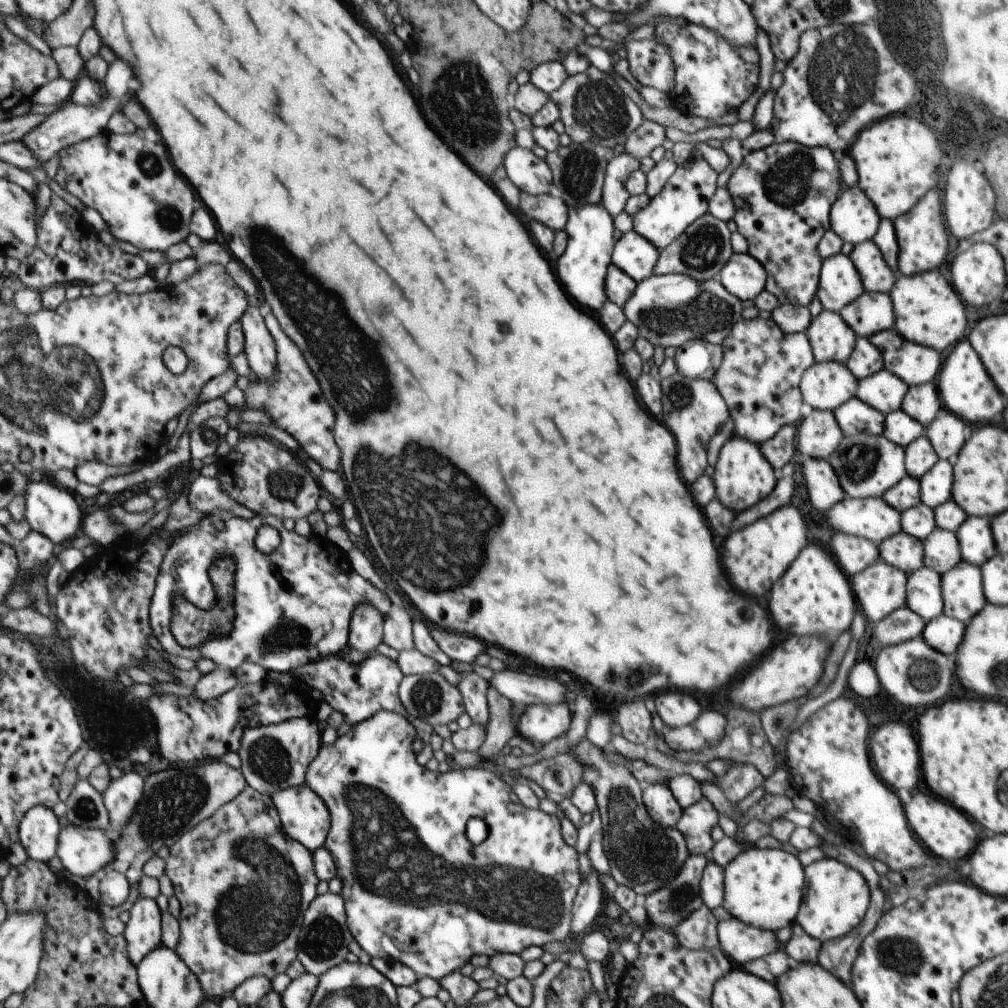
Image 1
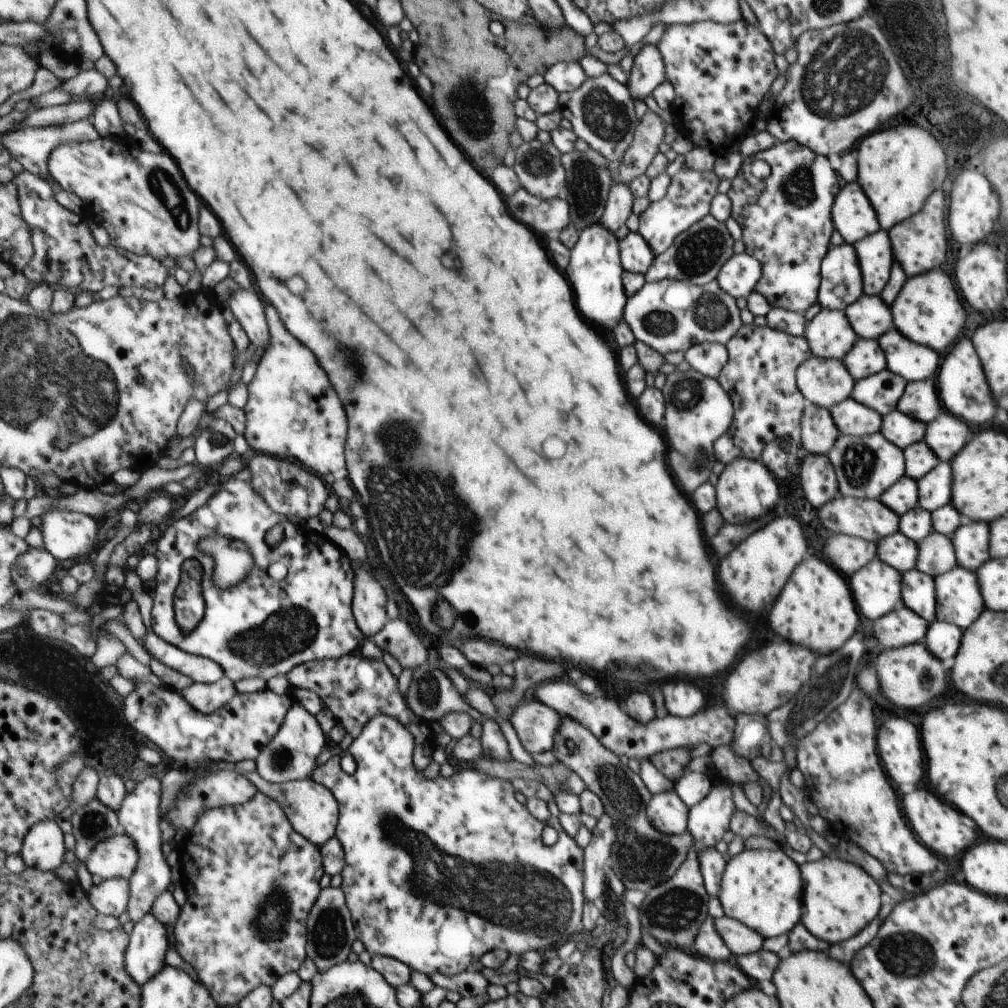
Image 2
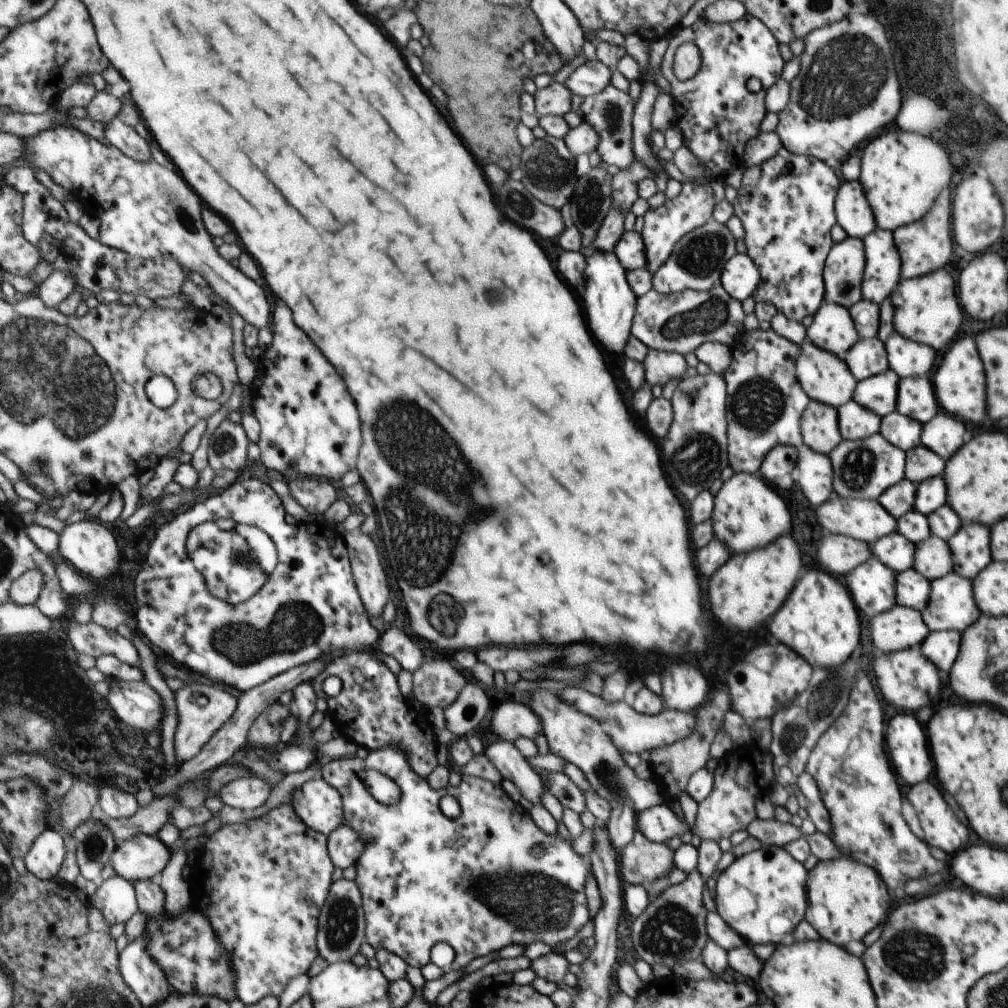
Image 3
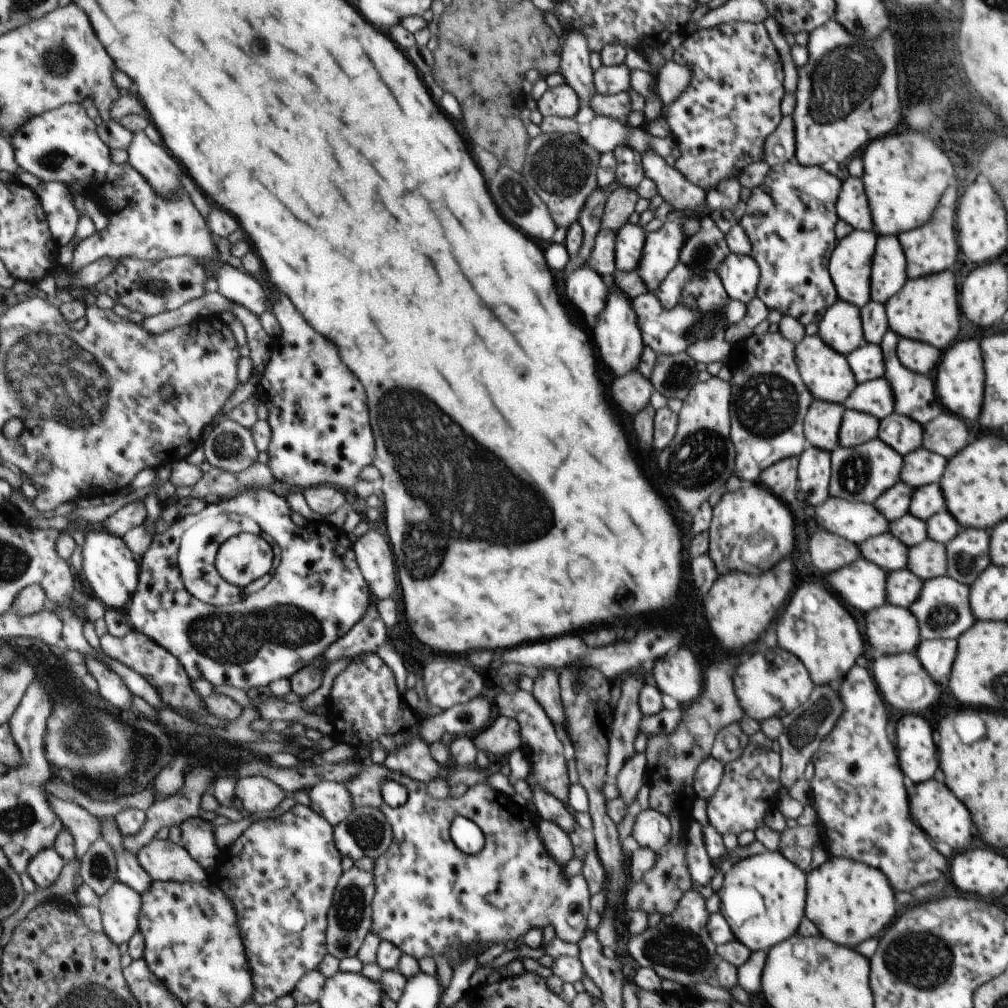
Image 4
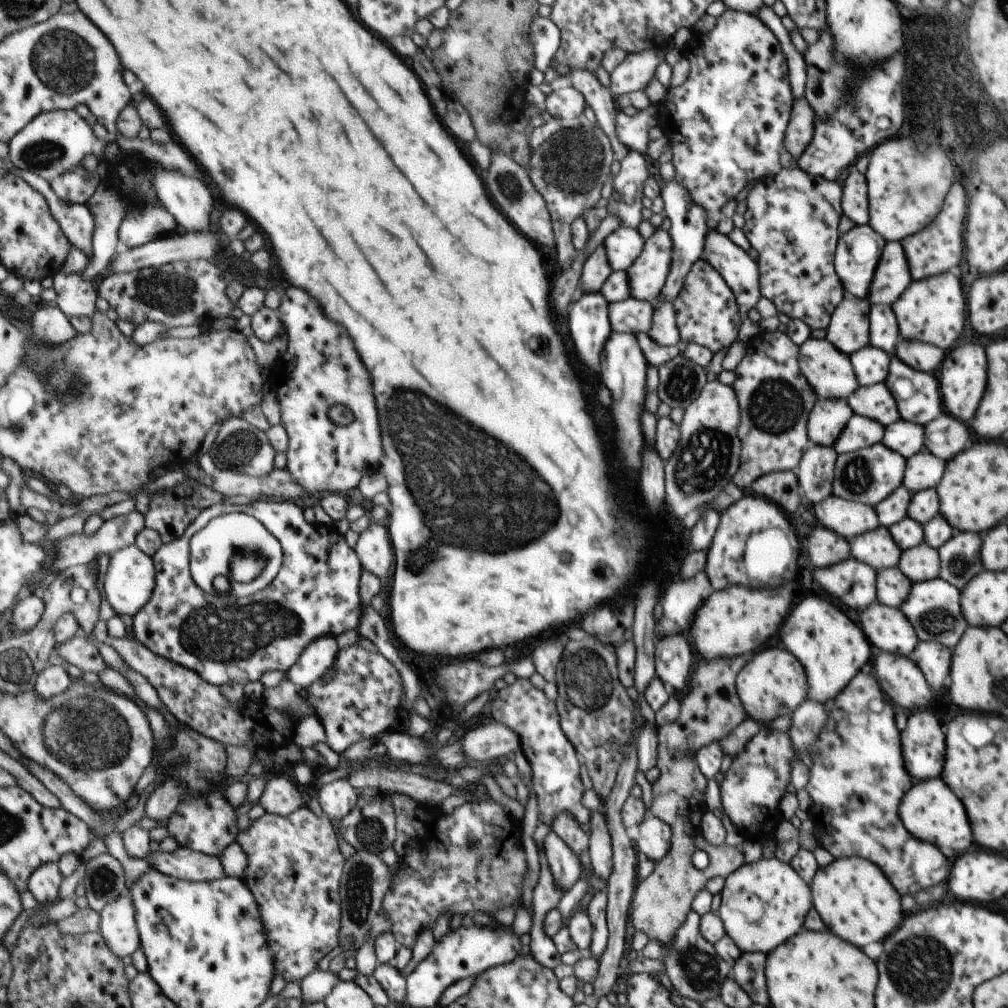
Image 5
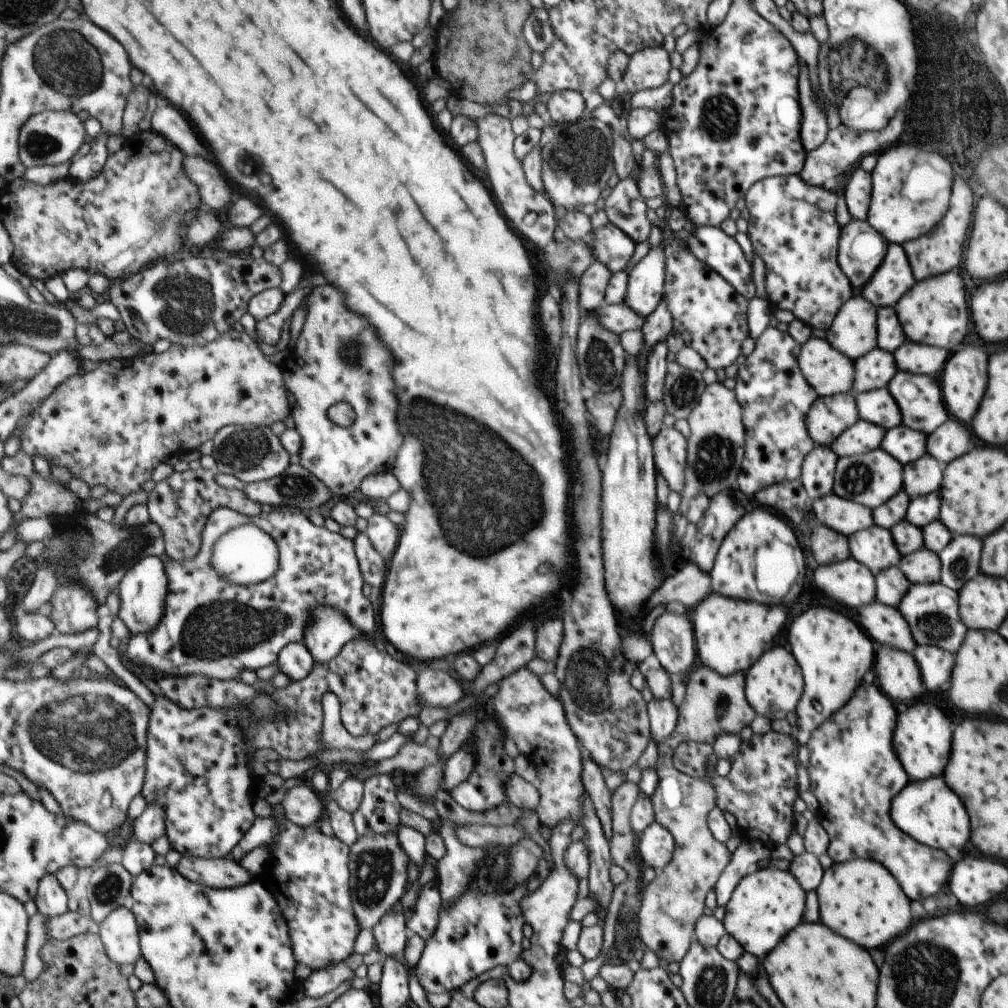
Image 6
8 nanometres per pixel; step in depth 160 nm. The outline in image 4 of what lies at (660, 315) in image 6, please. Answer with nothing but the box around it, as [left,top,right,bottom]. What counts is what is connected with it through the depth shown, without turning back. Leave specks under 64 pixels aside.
[640,151,706,240]

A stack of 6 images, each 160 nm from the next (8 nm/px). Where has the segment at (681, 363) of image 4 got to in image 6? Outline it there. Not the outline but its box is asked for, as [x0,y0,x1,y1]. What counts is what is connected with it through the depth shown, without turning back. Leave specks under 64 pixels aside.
[662,362,705,419]

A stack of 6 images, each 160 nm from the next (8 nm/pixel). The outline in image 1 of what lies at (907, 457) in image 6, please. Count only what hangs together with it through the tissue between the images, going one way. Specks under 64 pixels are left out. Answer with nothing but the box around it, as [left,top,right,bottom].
[882,408,924,447]

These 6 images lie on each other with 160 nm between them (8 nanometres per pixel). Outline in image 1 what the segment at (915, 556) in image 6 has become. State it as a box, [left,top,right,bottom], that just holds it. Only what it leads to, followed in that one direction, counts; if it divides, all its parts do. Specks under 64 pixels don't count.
[923,528,961,575]

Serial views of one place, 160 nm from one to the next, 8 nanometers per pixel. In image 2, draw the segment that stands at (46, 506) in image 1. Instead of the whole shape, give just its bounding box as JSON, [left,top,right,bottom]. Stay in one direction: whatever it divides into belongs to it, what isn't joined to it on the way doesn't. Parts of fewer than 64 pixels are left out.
[41,511,99,566]

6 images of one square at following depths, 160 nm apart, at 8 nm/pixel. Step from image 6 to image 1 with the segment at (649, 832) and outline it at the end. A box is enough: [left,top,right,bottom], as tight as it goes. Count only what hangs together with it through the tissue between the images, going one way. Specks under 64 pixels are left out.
[644,783,683,829]

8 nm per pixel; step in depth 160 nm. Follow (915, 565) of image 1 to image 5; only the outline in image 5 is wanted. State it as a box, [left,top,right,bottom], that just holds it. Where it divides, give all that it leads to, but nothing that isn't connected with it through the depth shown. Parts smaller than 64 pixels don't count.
[850,525,903,571]

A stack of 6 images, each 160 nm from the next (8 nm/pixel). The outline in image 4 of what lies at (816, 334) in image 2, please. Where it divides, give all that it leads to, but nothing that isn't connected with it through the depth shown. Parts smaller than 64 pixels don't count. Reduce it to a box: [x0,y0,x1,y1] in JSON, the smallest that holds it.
[816,298,863,354]

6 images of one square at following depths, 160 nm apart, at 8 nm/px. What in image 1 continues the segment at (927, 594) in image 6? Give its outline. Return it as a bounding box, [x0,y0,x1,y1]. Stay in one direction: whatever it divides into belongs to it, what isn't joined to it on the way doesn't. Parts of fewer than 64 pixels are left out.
[940,561,987,625]

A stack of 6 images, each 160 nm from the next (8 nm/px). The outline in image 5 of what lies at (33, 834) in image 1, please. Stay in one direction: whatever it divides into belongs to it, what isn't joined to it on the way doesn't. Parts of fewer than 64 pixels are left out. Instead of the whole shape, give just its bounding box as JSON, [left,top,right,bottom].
[28,863,64,905]

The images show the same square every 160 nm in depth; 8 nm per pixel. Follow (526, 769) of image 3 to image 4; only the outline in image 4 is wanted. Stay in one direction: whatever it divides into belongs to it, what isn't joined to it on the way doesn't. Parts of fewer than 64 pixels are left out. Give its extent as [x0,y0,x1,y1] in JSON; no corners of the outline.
[531,788,575,832]

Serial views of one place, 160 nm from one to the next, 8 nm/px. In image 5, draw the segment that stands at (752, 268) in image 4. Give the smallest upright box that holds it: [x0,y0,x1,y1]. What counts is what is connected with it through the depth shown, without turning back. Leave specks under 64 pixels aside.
[701,229,761,344]

